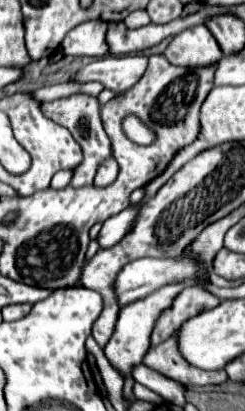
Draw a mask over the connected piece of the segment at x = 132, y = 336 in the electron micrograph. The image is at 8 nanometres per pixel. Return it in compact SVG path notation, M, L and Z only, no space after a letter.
M181 282L181 284L175 284L175 286L165 286L153 294L149 294L147 298L143 300L137 300L133 304L127 304L121 308L119 312L119 320L117 320L117 326L115 326L115 332L111 336L111 340L107 342L105 346L105 356L107 360L111 362L111 366L123 376L133 376L133 368L137 364L141 364L141 356L145 356L145 352L149 350L149 336L151 336L151 330L153 330L153 324L159 316L161 310L169 308L169 304L173 302L173 298L185 288L185 286L193 286L193 282Z

